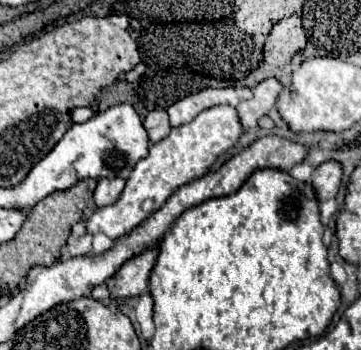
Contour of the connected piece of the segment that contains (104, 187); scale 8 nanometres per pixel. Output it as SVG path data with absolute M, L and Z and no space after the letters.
M115 177L115 179L99 179L97 189L93 193L93 199L95 199L97 207L107 207L107 205L117 203L123 189L125 189L125 179L119 179L119 177Z

